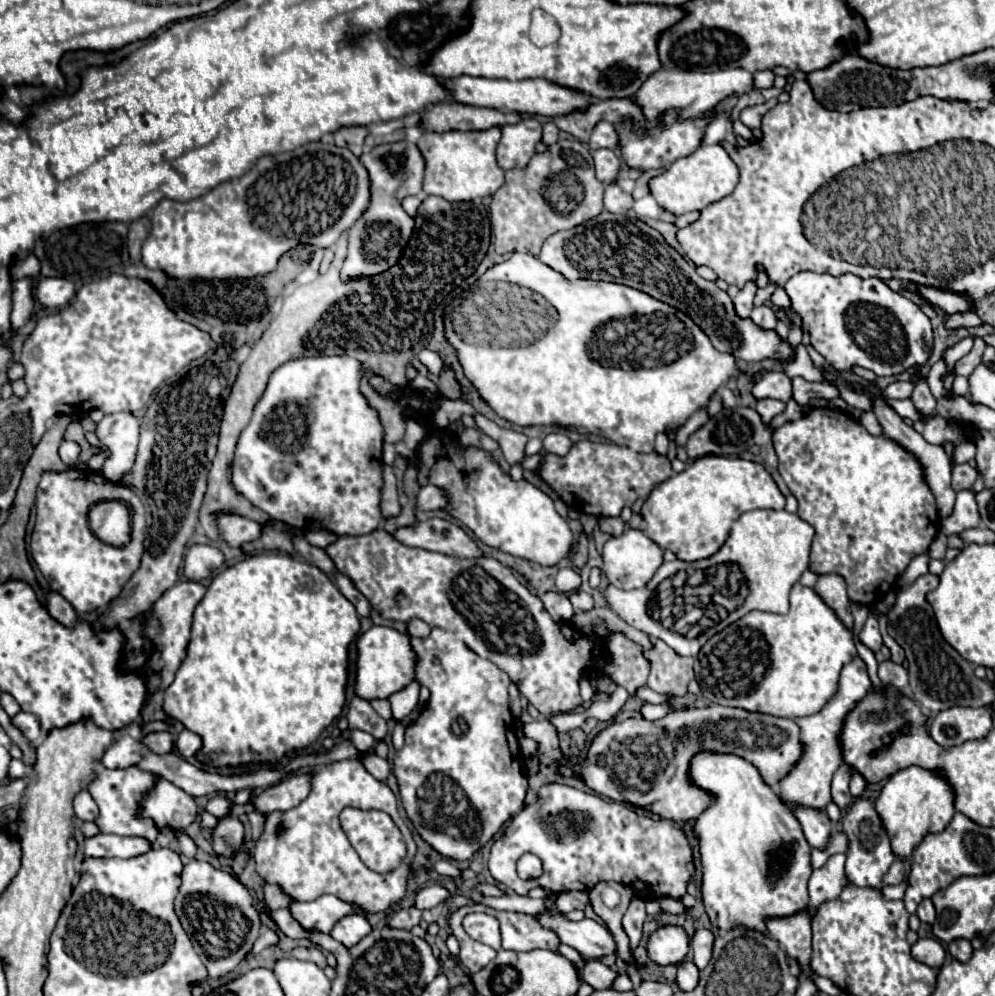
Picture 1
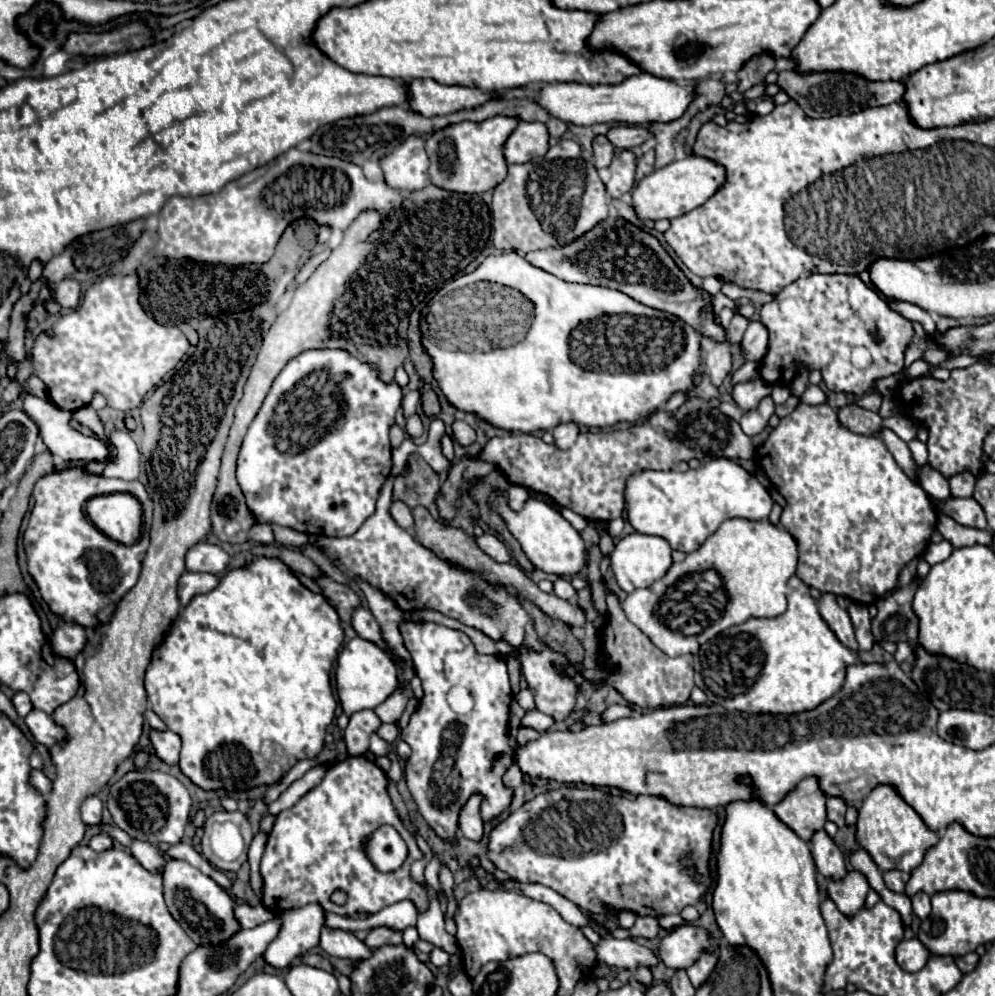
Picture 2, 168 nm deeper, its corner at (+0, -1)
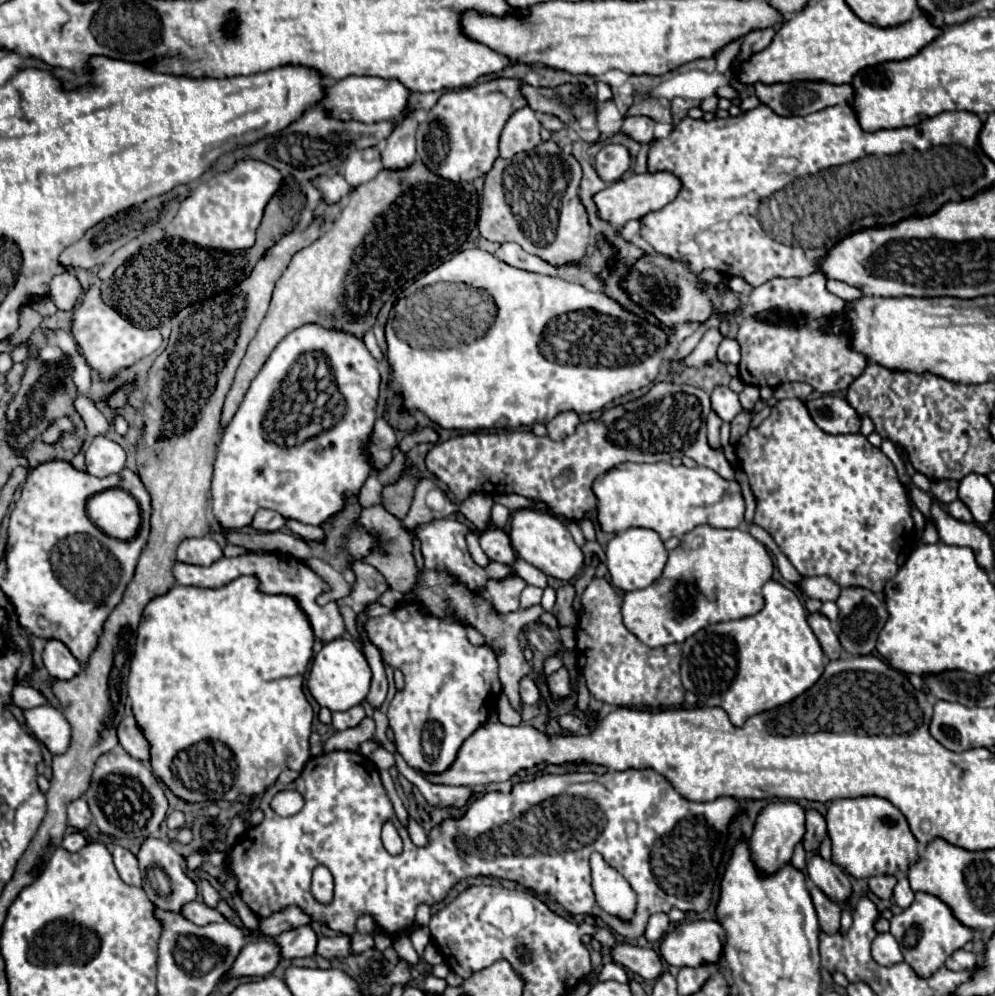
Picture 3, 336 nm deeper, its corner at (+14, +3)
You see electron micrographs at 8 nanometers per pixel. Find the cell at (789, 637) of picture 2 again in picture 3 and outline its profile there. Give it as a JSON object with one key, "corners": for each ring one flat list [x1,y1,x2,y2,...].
{"corners":[[766,582,764,588,764,608,754,614,732,622,712,624,682,644,682,684,686,690,694,692,698,700,706,706,720,706,726,710,734,726,742,726,748,716,764,710,772,710,780,704,794,700,804,694,824,672,824,650,816,640,812,628,806,622,806,610,798,594,780,582]]}

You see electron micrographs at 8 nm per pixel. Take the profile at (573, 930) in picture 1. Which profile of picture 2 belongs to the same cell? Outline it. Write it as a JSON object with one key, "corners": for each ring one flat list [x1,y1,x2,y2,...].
{"corners":[[632,938,600,940,600,944,596,946,596,954,600,962,606,962,608,966,616,966,616,968,626,968,630,972,634,972,638,966,654,968,660,962,650,948,640,946]]}

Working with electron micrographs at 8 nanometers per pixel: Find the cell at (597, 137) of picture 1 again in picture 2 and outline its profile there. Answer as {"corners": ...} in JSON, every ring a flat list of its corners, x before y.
{"corners":[[618,126,618,128,612,128,606,136,608,136,608,140,616,148,628,150,628,148,640,146,646,140,650,140,652,138,652,132,648,128,644,128,644,126]]}

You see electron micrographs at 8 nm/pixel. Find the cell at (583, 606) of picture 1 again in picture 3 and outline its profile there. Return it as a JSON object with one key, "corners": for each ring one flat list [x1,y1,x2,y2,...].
{"corners":[[516,560,514,562,514,570,520,578,526,580,526,584,538,586,538,588,546,588,548,586,548,576,544,572,540,572,538,568,534,568,532,564,524,562,524,560]]}

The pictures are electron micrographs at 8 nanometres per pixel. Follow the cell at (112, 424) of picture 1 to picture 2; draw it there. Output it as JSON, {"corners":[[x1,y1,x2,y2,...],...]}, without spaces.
{"corners":[[114,430,110,436,112,456,106,462,104,474,108,478,136,480,140,474,140,452,128,430]]}

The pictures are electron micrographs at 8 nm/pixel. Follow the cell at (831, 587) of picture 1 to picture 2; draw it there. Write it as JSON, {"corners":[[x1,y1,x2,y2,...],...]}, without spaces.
{"corners":[[822,594,818,600,818,610,822,620,828,624,828,628,836,634,836,638,852,652,858,650,858,642,854,638,854,626,850,622,850,616,846,610,842,610,836,602,834,594]]}

